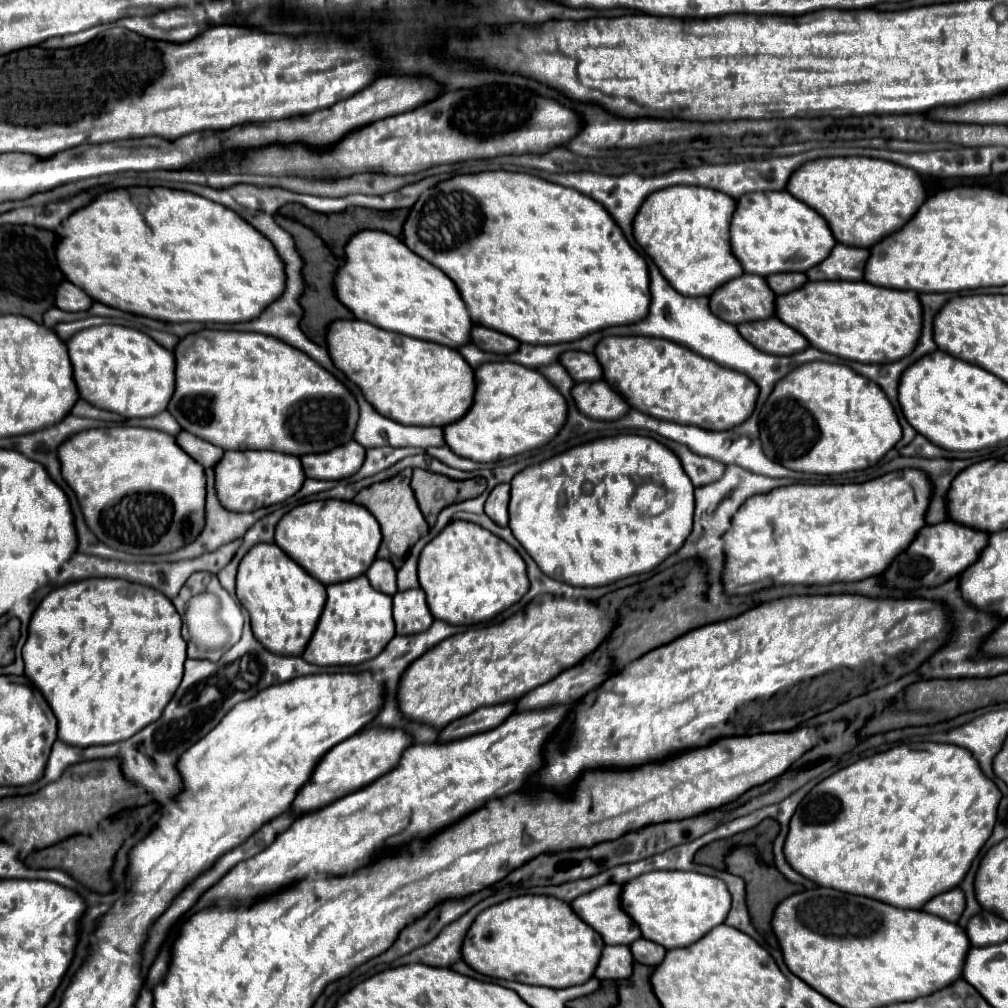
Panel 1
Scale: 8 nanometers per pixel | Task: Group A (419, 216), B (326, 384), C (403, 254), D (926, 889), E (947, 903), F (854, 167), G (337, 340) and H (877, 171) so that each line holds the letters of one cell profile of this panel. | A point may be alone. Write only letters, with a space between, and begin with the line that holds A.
A
B
C
D
E
F H
G

